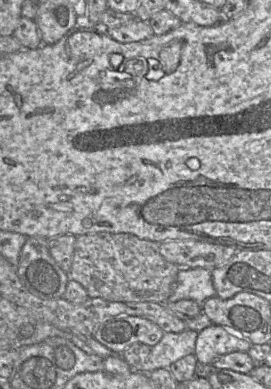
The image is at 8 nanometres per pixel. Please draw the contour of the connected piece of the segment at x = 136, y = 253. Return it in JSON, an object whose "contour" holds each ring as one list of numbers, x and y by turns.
{"contour":[[100,232,76,236,69,279,80,283,89,298,165,304,175,290,179,270,161,255,159,242,129,233]]}

